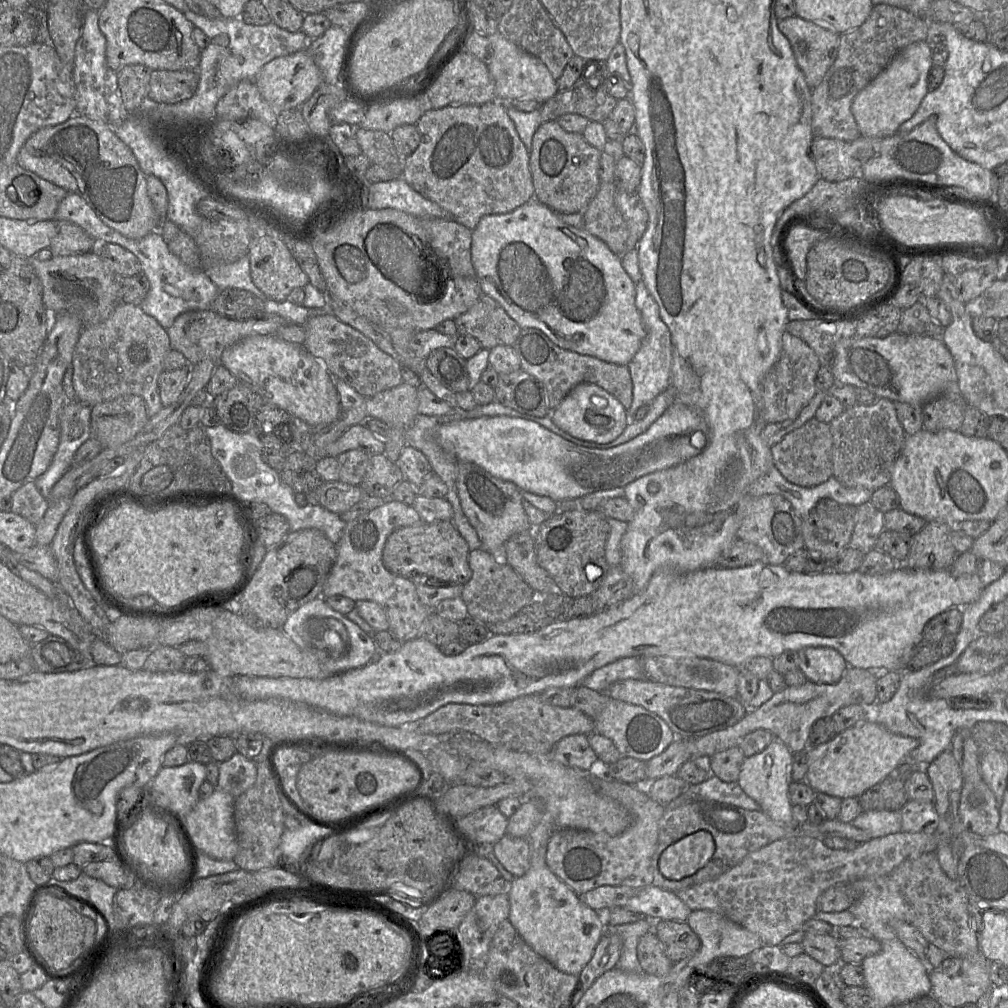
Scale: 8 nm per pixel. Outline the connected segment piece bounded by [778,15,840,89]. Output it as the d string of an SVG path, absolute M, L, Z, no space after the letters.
M796 15L779 19L778 28L790 42L807 84L815 88L837 57L840 34Z

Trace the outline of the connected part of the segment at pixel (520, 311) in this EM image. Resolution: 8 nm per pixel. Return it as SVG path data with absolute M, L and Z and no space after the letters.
M529 199L524 205L510 213L483 216L476 228L472 230L471 258L482 294L496 300L522 329L538 329L563 349L593 356L617 365L628 365L640 349L646 336L646 330L635 303L635 283L624 270L621 259L602 240L591 235L585 229L566 224L559 218L558 213L537 199Z

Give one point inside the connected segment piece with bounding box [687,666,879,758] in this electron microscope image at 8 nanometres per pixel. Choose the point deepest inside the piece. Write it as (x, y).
(789, 714)

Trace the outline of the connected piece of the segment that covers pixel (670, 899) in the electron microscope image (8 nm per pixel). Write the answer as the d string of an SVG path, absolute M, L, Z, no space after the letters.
M657 886L639 889L623 907L655 921L686 921L692 910L671 891Z

